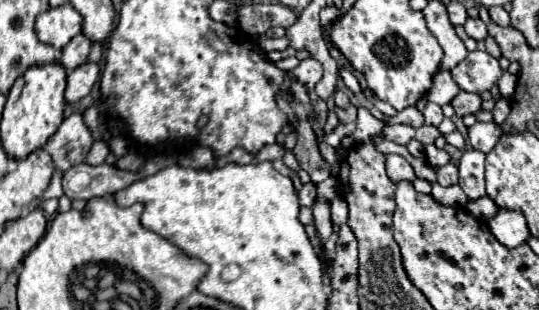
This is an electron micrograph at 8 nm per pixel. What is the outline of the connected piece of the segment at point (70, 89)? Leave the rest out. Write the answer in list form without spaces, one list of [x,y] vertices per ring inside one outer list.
[[[86,62],[80,68],[68,72],[68,86],[66,86],[66,102],[78,102],[90,94],[94,82],[100,76],[100,66],[94,62]]]

